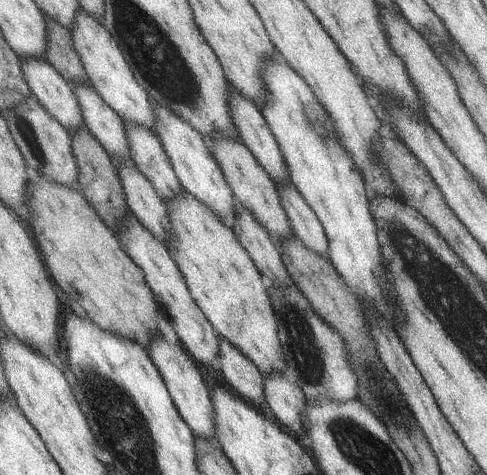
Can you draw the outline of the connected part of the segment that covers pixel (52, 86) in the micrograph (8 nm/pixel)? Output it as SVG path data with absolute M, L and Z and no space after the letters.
M22 58L24 79L40 105L70 133L83 125L82 112L73 87L52 67L51 62L40 58Z

